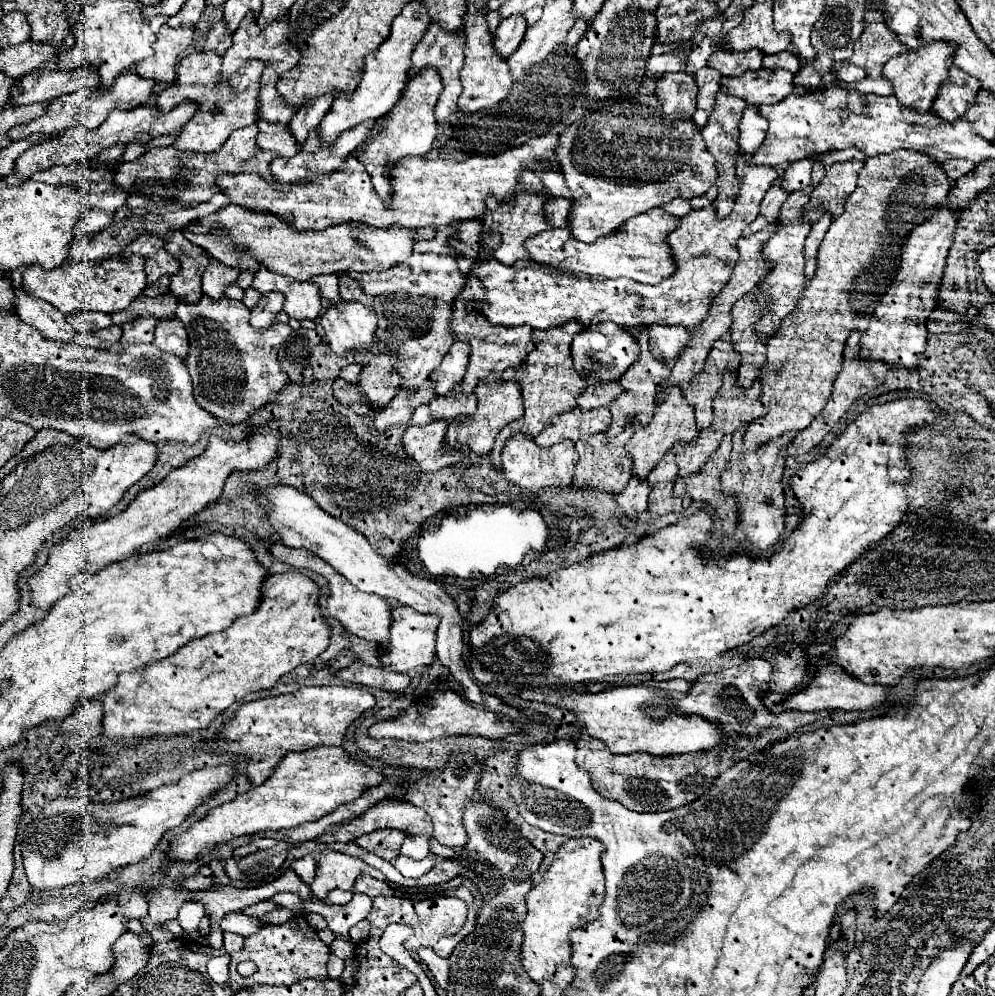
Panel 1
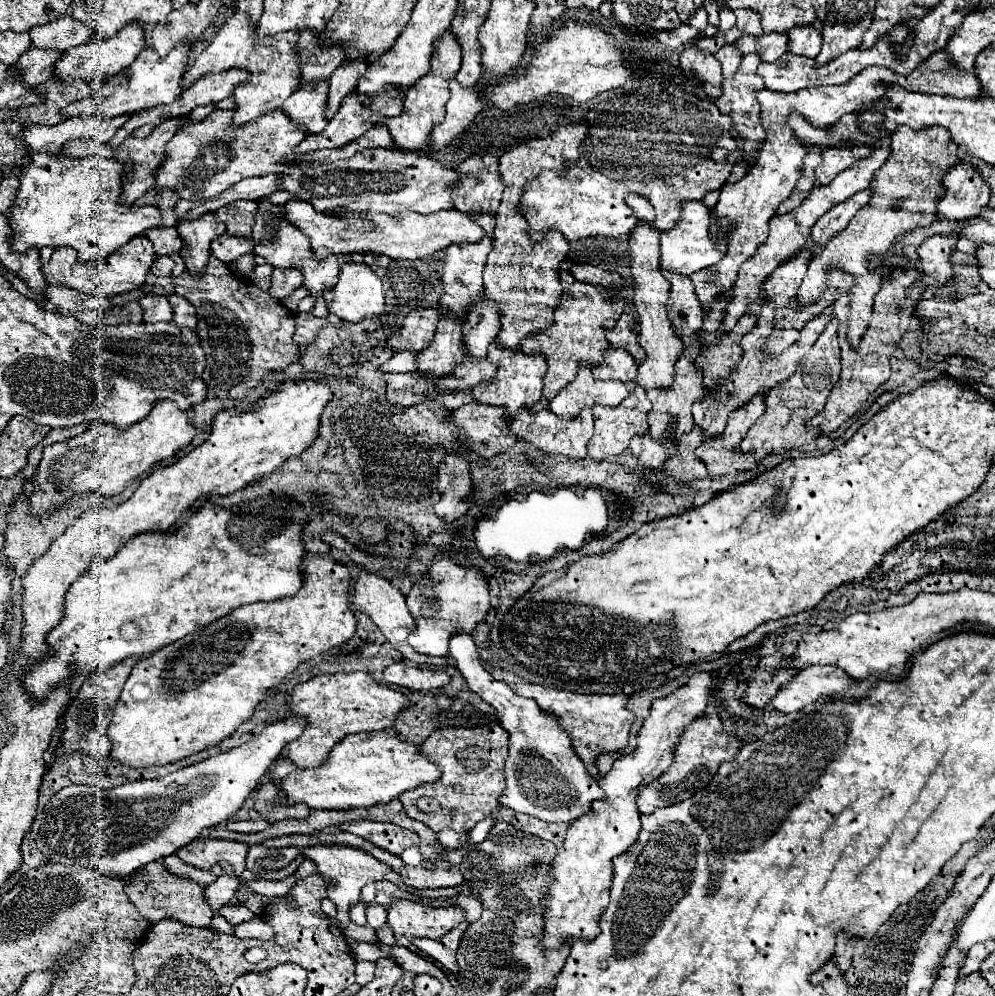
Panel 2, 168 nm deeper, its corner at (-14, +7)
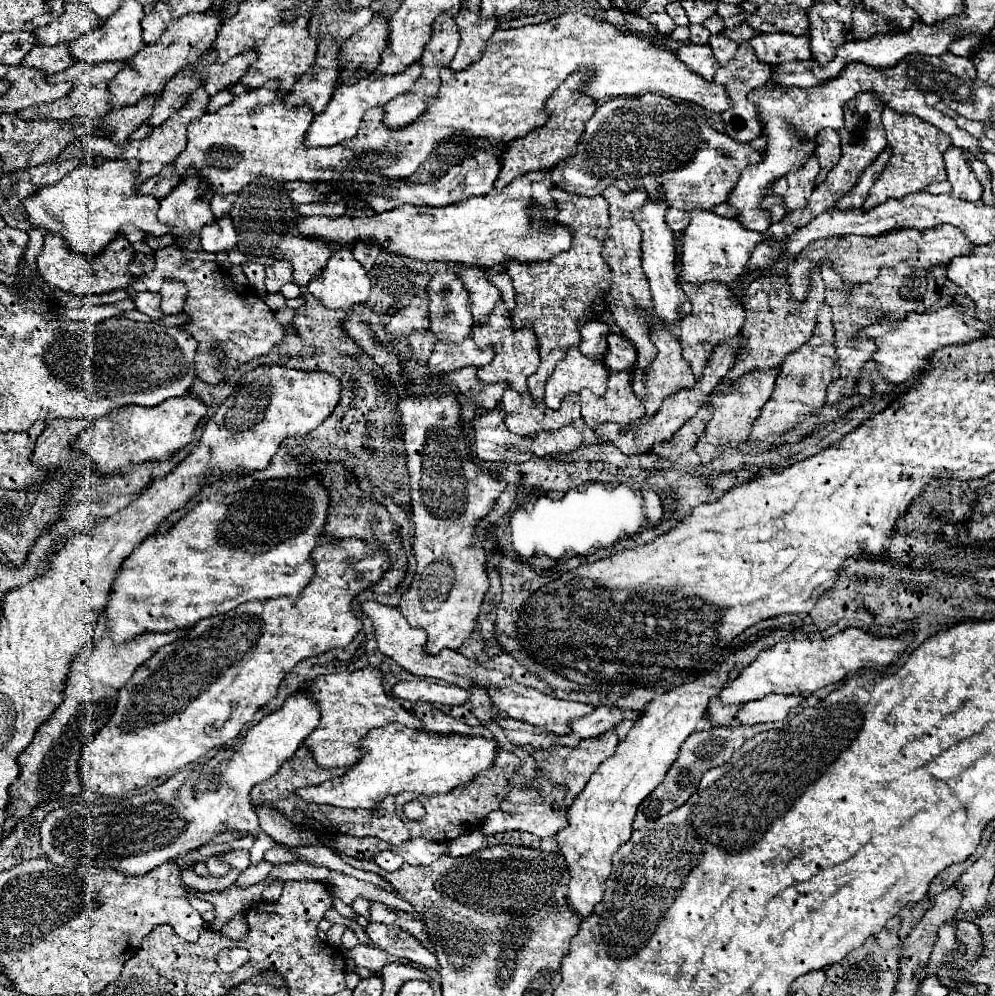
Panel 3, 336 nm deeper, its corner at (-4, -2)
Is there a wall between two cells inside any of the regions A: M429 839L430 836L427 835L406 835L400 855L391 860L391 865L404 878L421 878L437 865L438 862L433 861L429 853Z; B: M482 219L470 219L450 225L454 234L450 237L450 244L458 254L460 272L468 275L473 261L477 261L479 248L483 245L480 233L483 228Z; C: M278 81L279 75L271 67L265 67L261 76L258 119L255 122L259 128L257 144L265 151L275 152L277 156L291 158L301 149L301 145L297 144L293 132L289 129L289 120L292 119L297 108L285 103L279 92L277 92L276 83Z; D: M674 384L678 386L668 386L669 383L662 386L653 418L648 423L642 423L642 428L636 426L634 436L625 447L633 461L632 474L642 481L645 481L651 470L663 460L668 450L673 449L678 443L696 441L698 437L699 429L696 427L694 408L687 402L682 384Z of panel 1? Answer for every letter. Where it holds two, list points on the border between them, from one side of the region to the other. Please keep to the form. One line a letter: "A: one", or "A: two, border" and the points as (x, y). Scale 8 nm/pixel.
A: two, border (429, 854), (421, 859), (413, 859), (404, 854), (400, 855)
B: one
C: two, border (258, 118), (269, 122), (288, 124)
D: one

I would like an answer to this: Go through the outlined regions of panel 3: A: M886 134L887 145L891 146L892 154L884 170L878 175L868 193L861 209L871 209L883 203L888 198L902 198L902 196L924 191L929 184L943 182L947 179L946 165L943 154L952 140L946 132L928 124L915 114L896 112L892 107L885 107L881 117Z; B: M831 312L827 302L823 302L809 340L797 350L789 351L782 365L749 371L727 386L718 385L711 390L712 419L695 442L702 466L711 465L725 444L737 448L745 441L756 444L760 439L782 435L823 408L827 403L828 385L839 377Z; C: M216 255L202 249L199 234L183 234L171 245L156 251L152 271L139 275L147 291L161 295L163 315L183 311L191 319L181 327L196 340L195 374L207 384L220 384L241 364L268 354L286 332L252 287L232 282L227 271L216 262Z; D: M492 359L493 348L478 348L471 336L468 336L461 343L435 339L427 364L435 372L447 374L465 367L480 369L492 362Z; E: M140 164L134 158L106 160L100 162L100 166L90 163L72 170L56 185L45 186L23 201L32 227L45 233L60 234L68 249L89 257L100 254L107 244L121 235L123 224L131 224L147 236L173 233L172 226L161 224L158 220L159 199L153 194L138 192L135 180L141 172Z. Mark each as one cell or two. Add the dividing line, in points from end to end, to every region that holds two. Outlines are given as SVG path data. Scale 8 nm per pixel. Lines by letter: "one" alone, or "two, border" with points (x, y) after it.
A: one
B: two, border (781, 365), (769, 397), (751, 421), (748, 440)
C: two, border (159, 292), (160, 286), (168, 277), (178, 279), (186, 289), (183, 310)
D: one
E: one

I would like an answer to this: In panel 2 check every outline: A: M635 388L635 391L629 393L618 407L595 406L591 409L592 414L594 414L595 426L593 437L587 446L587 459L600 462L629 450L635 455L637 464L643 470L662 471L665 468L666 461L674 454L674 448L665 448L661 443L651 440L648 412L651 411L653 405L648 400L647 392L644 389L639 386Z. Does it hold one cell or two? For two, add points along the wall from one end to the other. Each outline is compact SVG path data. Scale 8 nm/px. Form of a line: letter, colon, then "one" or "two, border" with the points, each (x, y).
A: two, border (648, 434), (636, 435), (629, 442), (629, 449)

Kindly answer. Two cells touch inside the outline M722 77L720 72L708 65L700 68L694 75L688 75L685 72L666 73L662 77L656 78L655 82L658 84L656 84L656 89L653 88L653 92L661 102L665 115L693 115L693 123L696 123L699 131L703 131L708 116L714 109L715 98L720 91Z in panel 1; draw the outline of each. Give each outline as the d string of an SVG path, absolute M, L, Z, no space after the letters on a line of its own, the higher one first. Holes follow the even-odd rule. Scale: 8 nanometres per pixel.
M708 65L700 68L694 74L697 85L697 108L693 112L693 123L696 123L697 129L703 131L708 116L714 109L715 98L721 88L720 72Z
M685 72L666 73L656 78L653 92L665 115L693 115L697 108L697 85L694 75Z

